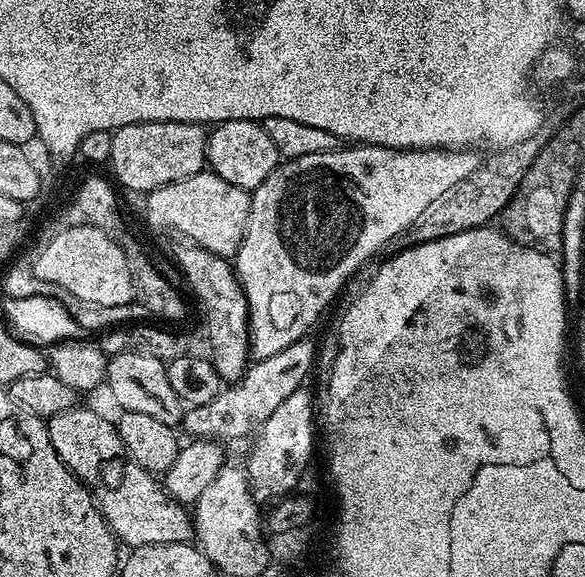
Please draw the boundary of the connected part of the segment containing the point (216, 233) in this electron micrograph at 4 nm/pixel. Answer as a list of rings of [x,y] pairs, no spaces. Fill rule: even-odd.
[[[211,170],[199,172],[190,178],[182,178],[178,182],[163,184],[162,187],[147,193],[145,200],[148,201],[144,204],[144,216],[148,219],[149,226],[160,232],[173,228],[184,235],[181,237],[185,241],[225,258],[235,257],[244,241],[252,205],[249,193],[226,182]]]

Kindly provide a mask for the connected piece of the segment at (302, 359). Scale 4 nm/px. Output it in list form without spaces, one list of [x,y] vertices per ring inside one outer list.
[[[305,338],[286,346],[286,350],[278,350],[278,354],[272,354],[270,358],[249,363],[244,377],[221,390],[214,402],[206,406],[188,408],[184,414],[182,428],[189,432],[189,437],[201,440],[229,442],[228,440],[242,439],[248,431],[251,433],[263,424],[264,420],[270,418],[270,414],[273,414],[294,390],[305,385],[308,371],[315,360],[316,344],[312,338]]]

